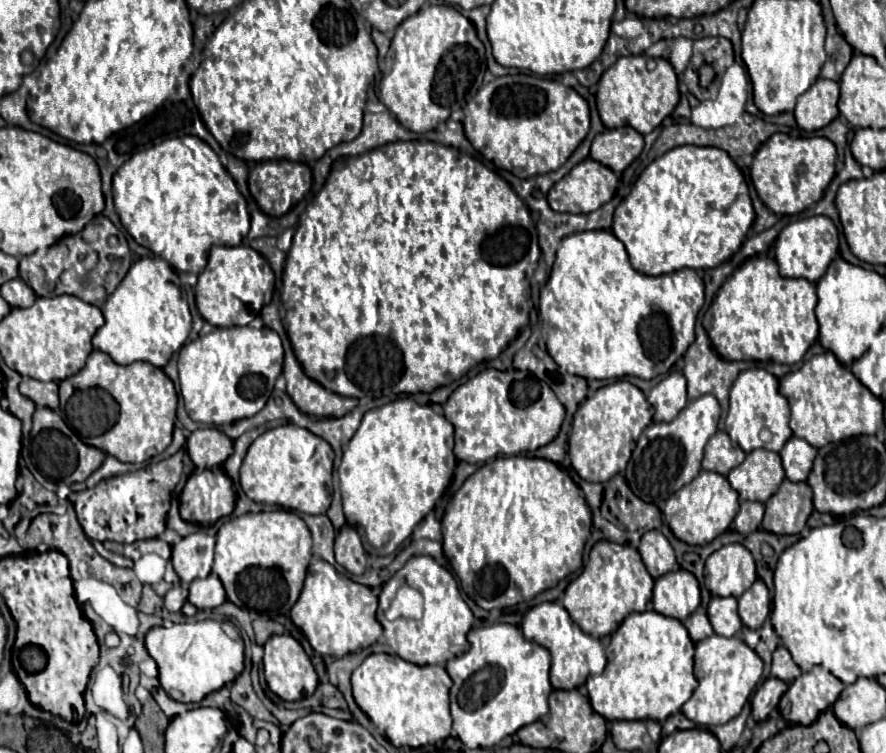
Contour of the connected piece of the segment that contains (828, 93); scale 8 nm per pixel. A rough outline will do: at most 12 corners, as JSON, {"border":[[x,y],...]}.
{"border":[[819,78],[797,100],[807,132],[839,116],[839,84]]}

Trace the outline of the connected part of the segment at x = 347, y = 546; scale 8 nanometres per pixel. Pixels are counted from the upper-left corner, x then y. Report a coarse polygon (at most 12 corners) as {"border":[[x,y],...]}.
{"border":[[345,524],[335,540],[335,560],[363,574],[367,554],[357,526]]}

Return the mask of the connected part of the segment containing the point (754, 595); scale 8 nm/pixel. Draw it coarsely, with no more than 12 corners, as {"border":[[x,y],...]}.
{"border":[[761,578],[739,598],[747,628],[759,628],[771,612]]}

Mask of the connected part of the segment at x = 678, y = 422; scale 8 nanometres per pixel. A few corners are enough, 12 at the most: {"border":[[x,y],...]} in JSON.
{"border":[[715,396],[653,422],[627,464],[645,502],[665,500],[701,472],[717,432]]}

